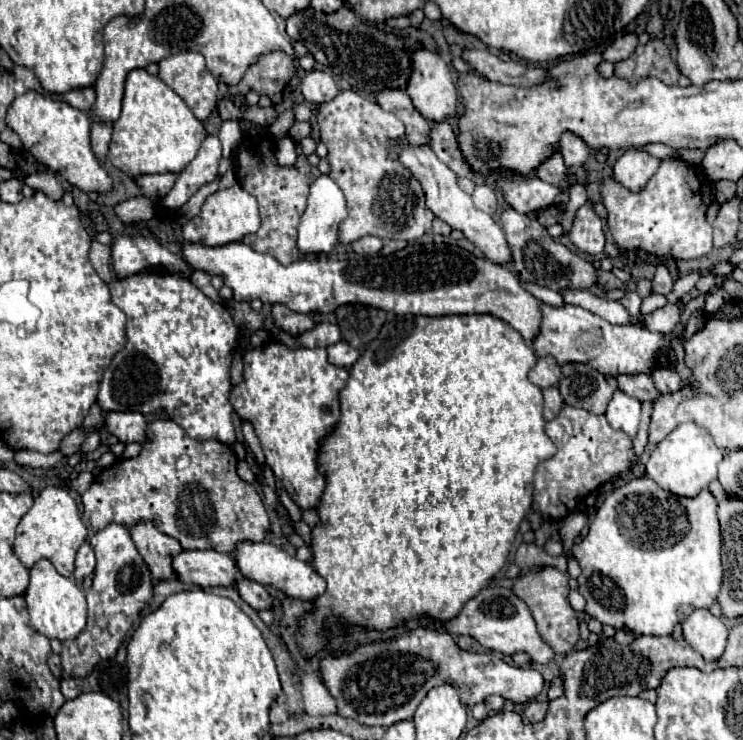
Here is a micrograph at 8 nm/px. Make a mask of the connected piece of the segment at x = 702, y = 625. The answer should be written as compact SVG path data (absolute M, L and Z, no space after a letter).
M693 610L683 622L683 638L707 660L717 660L727 644L727 626L709 610Z

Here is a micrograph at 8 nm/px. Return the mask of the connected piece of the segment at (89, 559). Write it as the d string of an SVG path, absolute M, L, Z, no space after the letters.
M85 542L85 544L79 548L79 552L77 552L75 578L77 578L79 582L83 582L83 578L89 578L89 576L93 574L93 570L95 570L95 564L97 564L97 562L95 562L95 554L93 554L89 542Z

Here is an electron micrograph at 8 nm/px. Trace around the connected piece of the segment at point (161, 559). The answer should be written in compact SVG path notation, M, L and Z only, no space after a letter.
M141 520L129 528L129 534L135 542L135 548L139 550L141 558L145 560L149 572L153 574L153 580L171 580L173 570L171 570L171 558L177 556L183 548L181 544L163 534L153 522Z

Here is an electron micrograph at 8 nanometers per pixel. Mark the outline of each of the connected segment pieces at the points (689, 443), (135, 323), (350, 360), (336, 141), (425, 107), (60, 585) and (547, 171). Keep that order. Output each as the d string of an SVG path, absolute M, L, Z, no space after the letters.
M695 422L679 424L665 440L657 444L647 462L647 476L655 480L663 490L669 490L677 496L693 498L703 488L707 488L717 478L717 466L723 460L723 450L719 450L713 438Z
M139 272L109 284L111 298L127 316L127 344L119 350L109 368L103 374L97 404L105 410L129 410L141 414L165 412L187 430L195 440L215 438L227 446L235 444L235 428L231 422L231 360L233 348L237 346L239 330L233 322L233 316L223 304L209 300L189 278L177 278L171 274L153 274Z
M341 340L341 342L333 344L333 346L329 346L327 348L327 354L329 354L329 362L331 364L349 370L357 362L357 358L359 358L361 352L357 348L353 348L351 344L347 344L347 342Z
M343 90L339 92L331 102L325 102L319 106L319 130L321 130L321 140L325 142L329 154L327 160L331 164L331 180L343 190L349 216L339 228L339 242L351 244L367 234L379 236L379 238L395 238L395 240L415 240L423 236L427 230L431 230L433 222L433 212L425 208L425 196L421 190L421 184L411 176L411 172L401 166L395 158L395 150L387 146L387 140L391 138L401 138L405 136L403 124L389 112L385 112L379 104L361 98L353 90Z
M419 48L411 54L411 78L407 82L407 94L413 100L415 108L427 118L427 120L445 120L447 116L455 116L457 114L457 92L455 92L455 84L451 80L451 70L445 64L445 60L437 54L431 52L427 48Z
M41 558L33 568L31 568L31 582L25 592L25 602L29 608L31 616L31 626L45 634L47 638L57 638L57 640L69 640L75 638L87 622L87 604L85 604L85 592L83 588L71 580L61 576L53 564L45 558Z
M553 154L547 162L543 162L537 172L535 172L537 178L541 178L543 182L549 182L561 190L567 190L571 184L569 184L569 170L567 166L563 164L563 158L561 154Z

